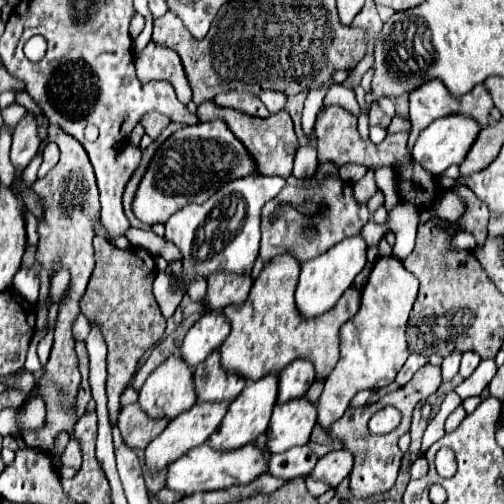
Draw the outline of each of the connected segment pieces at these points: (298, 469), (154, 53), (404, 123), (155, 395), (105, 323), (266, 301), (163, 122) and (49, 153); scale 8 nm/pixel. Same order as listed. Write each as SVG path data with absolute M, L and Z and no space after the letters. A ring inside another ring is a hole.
M292 447L290 451L272 455L268 459L268 473L280 479L292 479L298 475L308 475L316 465L318 457L306 447Z
M150 43L142 53L134 55L134 67L142 83L150 79L166 79L176 87L176 95L184 105L192 101L192 89L176 51Z
M395 115L390 125L387 128L387 133L392 134L392 133L401 132L401 131L410 132L411 123L408 119Z
M178 355L166 359L146 379L138 405L152 419L174 419L196 403L192 369Z
M94 237L96 267L90 277L88 289L82 297L80 309L90 321L98 323L104 341L108 343L108 409L110 419L116 421L120 411L120 395L128 385L142 353L162 337L166 319L158 311L158 303L152 293L152 281L156 277L154 255L144 249L118 249L104 237Z
M280 255L272 259L254 281L248 299L242 305L224 307L222 313L230 321L230 335L220 345L220 363L224 371L238 373L238 377L250 381L258 381L264 375L280 373L296 359L308 359L314 363L316 379L324 381L326 375L338 363L338 331L340 325L346 323L360 307L360 289L350 287L338 303L318 315L316 319L302 319L298 315L294 303L294 289L298 283L300 265L292 255Z
M146 113L140 123L146 127L146 133L148 133L152 139L156 139L156 137L162 133L162 129L170 123L170 119L168 119L168 117L162 117L160 113Z
M46 145L44 153L42 153L42 165L38 169L38 177L44 177L58 163L58 155L60 155L60 151L56 145Z

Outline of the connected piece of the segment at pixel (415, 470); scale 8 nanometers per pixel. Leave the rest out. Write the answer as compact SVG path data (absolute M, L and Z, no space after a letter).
M418 457L418 459L412 463L412 467L410 467L410 477L412 477L412 479L420 479L420 477L426 475L426 471L428 471L426 459L424 459L424 457Z

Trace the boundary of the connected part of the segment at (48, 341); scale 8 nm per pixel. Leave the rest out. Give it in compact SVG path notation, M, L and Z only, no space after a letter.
M49 329L46 336L40 341L38 345L38 354L43 363L46 363L49 359L49 355L52 349L54 339L54 330Z

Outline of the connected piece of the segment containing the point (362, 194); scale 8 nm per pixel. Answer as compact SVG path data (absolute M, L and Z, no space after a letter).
M372 171L366 173L364 179L360 179L358 183L354 183L354 199L358 199L358 203L368 203L368 199L378 191L376 183L374 183L374 175Z

